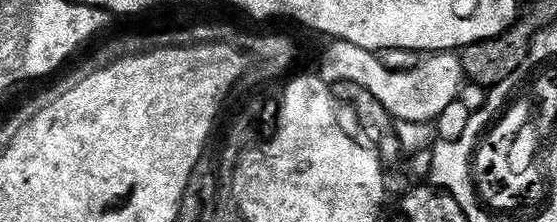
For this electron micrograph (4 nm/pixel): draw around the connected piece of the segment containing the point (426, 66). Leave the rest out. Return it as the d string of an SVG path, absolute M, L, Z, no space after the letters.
M341 39L329 44L318 68L320 78L329 85L354 81L354 85L370 89L370 93L374 93L374 97L378 97L378 101L386 105L386 109L397 121L431 124L451 102L461 98L460 90L466 87L464 70L459 54L456 53L428 53L409 71L391 71L386 69L386 65L382 65L377 52L350 45L350 41Z

